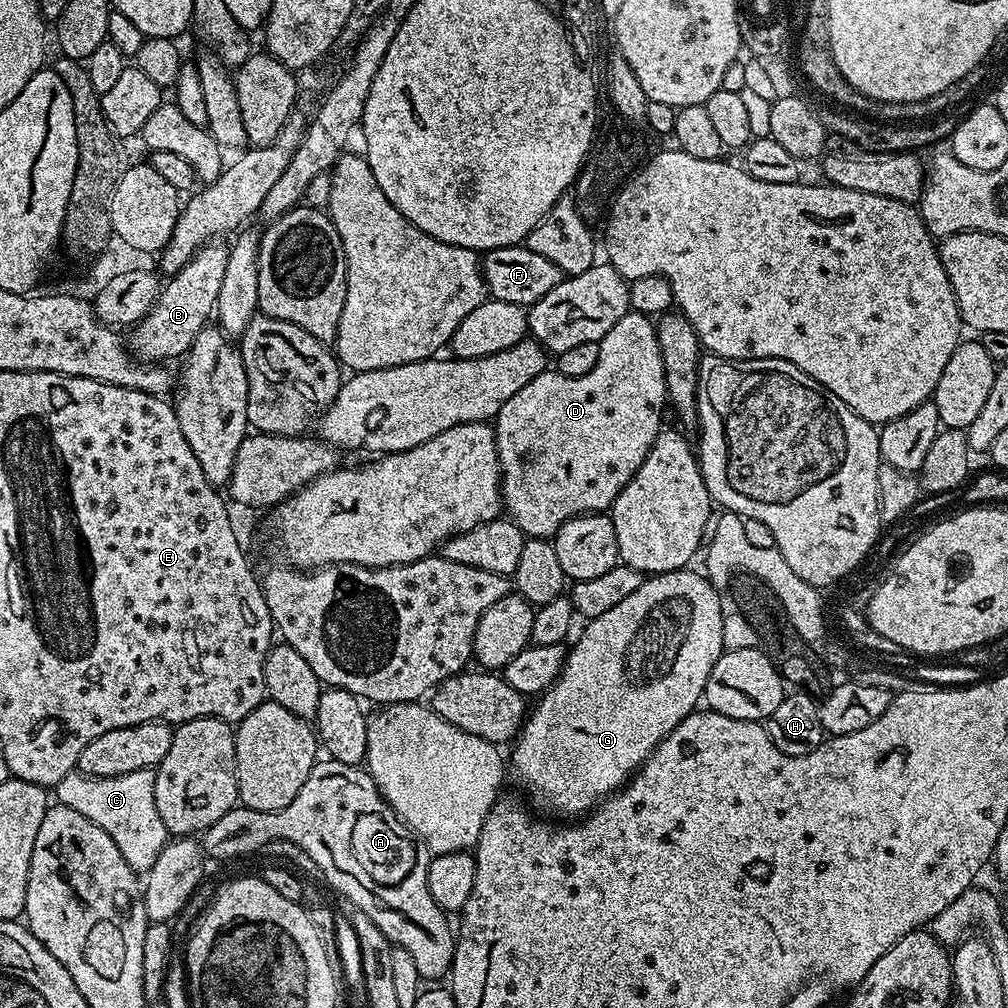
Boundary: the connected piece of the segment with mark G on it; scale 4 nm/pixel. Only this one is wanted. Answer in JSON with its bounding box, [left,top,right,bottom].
[510,570,726,818]

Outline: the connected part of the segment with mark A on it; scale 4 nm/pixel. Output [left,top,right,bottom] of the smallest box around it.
[202,758,456,982]

